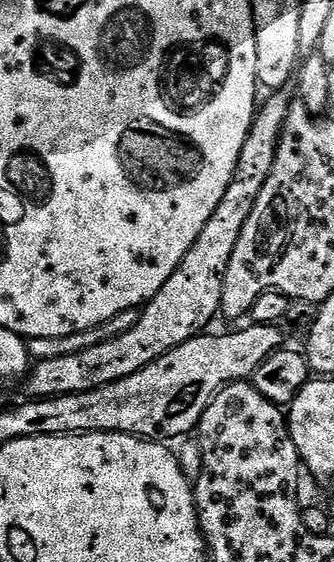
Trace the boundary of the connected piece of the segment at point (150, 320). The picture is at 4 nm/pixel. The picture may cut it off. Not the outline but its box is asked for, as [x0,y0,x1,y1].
[26,90,294,397]

